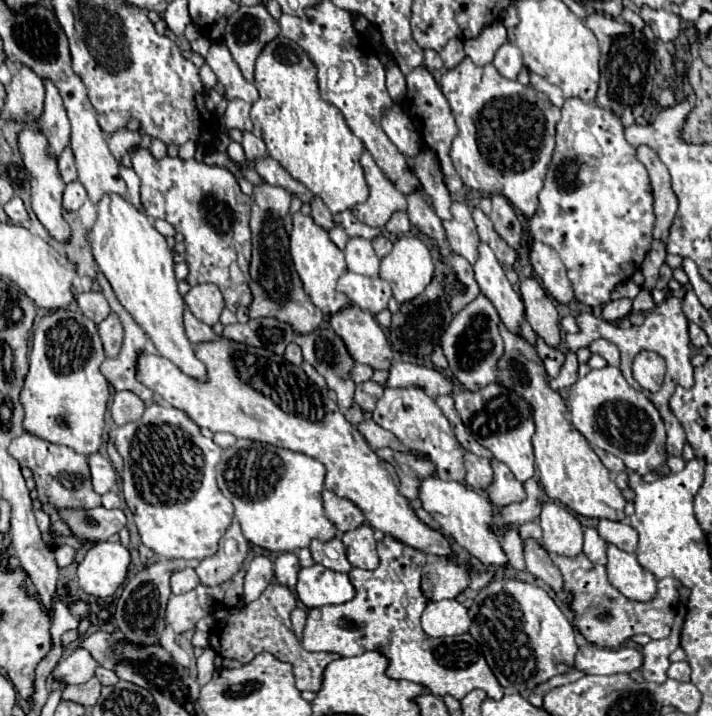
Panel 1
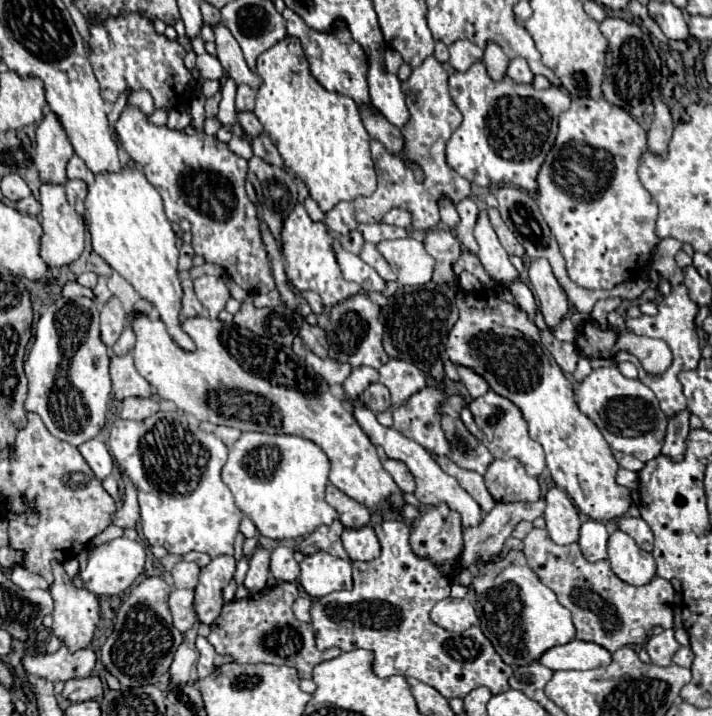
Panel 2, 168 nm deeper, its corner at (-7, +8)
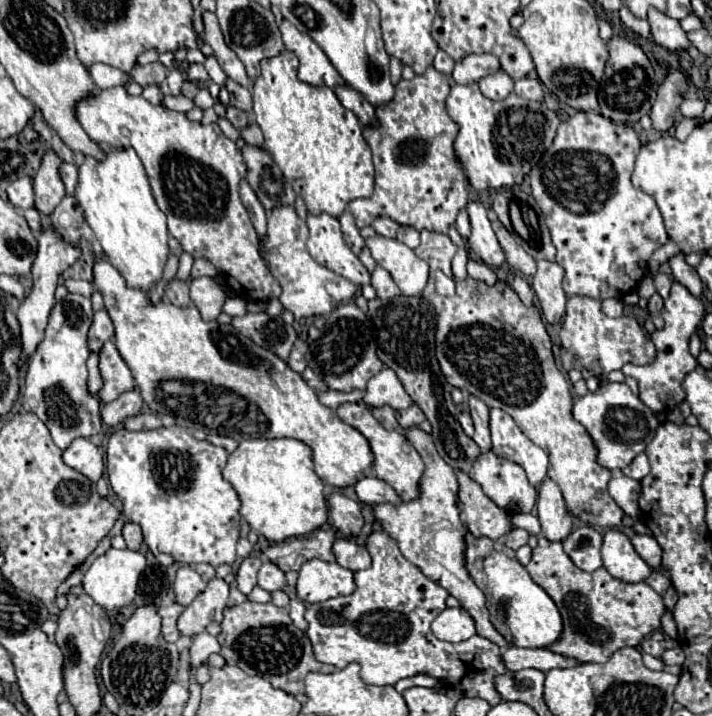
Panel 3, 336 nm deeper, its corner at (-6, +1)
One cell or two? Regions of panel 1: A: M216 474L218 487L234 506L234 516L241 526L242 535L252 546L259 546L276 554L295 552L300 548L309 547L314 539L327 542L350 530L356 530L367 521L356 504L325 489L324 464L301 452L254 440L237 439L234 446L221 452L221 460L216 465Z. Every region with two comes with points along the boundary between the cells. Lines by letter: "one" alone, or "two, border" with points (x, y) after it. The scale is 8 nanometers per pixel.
A: two, border (324, 489), (321, 491), (320, 497), (325, 517), (340, 534)

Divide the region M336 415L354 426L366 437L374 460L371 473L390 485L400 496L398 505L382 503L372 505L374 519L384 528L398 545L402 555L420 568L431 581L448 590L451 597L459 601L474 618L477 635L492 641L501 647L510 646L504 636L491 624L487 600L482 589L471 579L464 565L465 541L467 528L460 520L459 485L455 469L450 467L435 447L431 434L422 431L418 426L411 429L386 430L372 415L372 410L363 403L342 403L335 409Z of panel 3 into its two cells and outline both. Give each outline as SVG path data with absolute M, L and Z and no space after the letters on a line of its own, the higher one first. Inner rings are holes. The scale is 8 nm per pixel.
M342 403L335 409L335 413L344 423L354 426L354 429L357 429L358 432L362 433L363 437L366 437L371 453L374 455L371 465L372 475L390 485L394 492L400 496L401 502L416 499L419 494L420 478L422 477L425 465L414 445L407 441L404 431L386 430L374 418L372 410L363 403Z
M418 426L405 430L404 433L407 441L414 445L425 465L420 478L418 497L413 501L400 502L398 505L390 503L372 505L372 515L384 528L385 533L396 541L402 555L410 563L419 567L431 581L447 589L449 596L455 597L460 606L470 613L470 616L474 618L477 635L492 641L495 645L510 646L510 641L507 641L496 630L494 624L491 624L484 592L471 579L464 565L464 534L467 528L459 517L461 509L459 509L459 485L456 471L440 457L431 434L425 433Z

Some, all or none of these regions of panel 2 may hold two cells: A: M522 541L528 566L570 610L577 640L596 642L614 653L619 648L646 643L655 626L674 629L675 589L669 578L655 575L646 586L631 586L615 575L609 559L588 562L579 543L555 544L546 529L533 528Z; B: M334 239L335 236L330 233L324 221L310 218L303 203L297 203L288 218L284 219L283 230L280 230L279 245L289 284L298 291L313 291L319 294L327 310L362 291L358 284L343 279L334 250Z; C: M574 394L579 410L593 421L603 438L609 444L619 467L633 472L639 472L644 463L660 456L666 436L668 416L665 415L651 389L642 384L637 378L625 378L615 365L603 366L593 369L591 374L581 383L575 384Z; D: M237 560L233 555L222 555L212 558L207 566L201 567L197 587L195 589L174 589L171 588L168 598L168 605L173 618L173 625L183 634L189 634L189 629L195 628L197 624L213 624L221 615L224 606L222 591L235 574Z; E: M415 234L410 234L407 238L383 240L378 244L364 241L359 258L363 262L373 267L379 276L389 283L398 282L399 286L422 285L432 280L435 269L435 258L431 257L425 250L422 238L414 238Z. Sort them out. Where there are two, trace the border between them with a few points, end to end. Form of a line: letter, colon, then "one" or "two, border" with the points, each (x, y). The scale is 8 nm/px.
A: one
B: one
C: two, border (614, 451), (618, 450), (634, 455), (643, 463)
D: two, border (195, 589), (193, 602), (198, 623)
E: two, border (376, 244), (379, 253), (396, 276), (396, 280)

